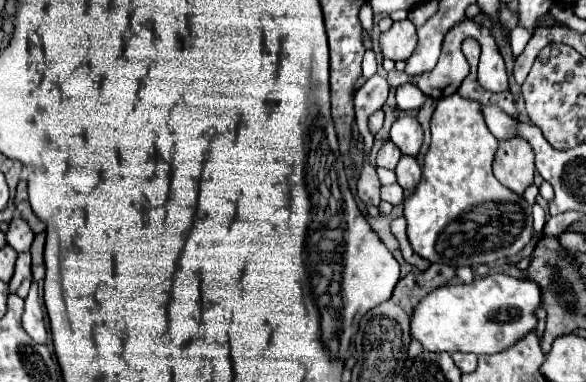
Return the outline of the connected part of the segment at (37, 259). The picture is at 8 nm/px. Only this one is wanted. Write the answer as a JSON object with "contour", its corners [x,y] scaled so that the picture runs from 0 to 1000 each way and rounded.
{"contour":[[[72,607],[58,623],[55,654],[51,654],[51,665],[55,665],[55,712],[58,712],[58,733],[65,743],[72,743],[75,712],[78,712],[78,702],[75,702],[75,634],[78,634],[78,613]]]}

